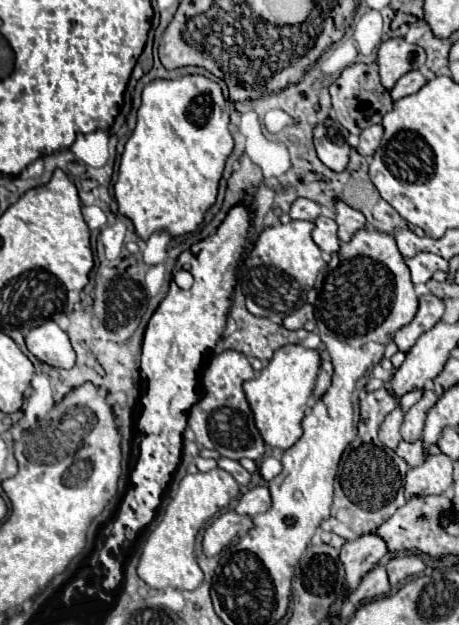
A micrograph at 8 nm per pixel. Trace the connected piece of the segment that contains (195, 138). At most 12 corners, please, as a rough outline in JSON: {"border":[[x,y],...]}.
{"border":[[144,86],[114,184],[138,238],[198,228],[234,148],[220,86]]}

